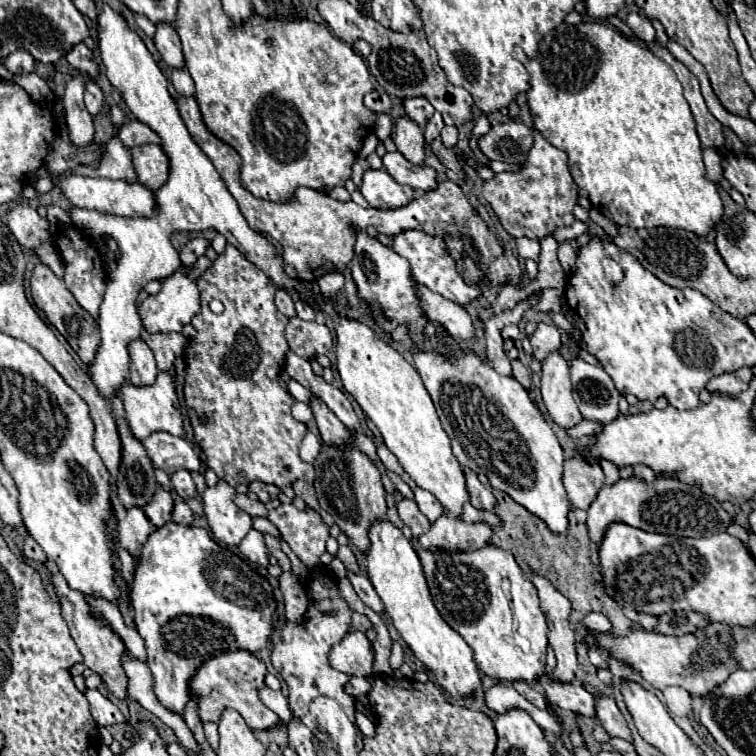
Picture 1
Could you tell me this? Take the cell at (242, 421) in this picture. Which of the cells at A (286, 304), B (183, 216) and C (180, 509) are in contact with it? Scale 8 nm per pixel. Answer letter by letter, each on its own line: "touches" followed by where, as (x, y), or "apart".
A: touches (277, 307)
B: touches (253, 263)
C: apart

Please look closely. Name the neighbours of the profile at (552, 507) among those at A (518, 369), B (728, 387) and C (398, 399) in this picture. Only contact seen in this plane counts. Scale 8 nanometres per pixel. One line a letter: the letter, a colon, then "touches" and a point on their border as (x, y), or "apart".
A: touches (519, 383)
B: apart
C: touches (438, 417)

